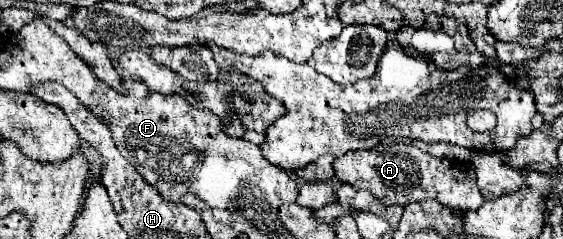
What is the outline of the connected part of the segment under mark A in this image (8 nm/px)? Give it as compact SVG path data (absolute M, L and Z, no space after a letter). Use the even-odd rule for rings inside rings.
M388 144L376 146L372 150L348 152L334 162L334 170L340 182L352 184L358 190L362 188L372 192L384 206L408 206L412 202L436 198L440 204L452 210L466 212L478 210L484 204L484 198L476 186L476 174L472 172L472 164L460 160L440 160L410 144Z

